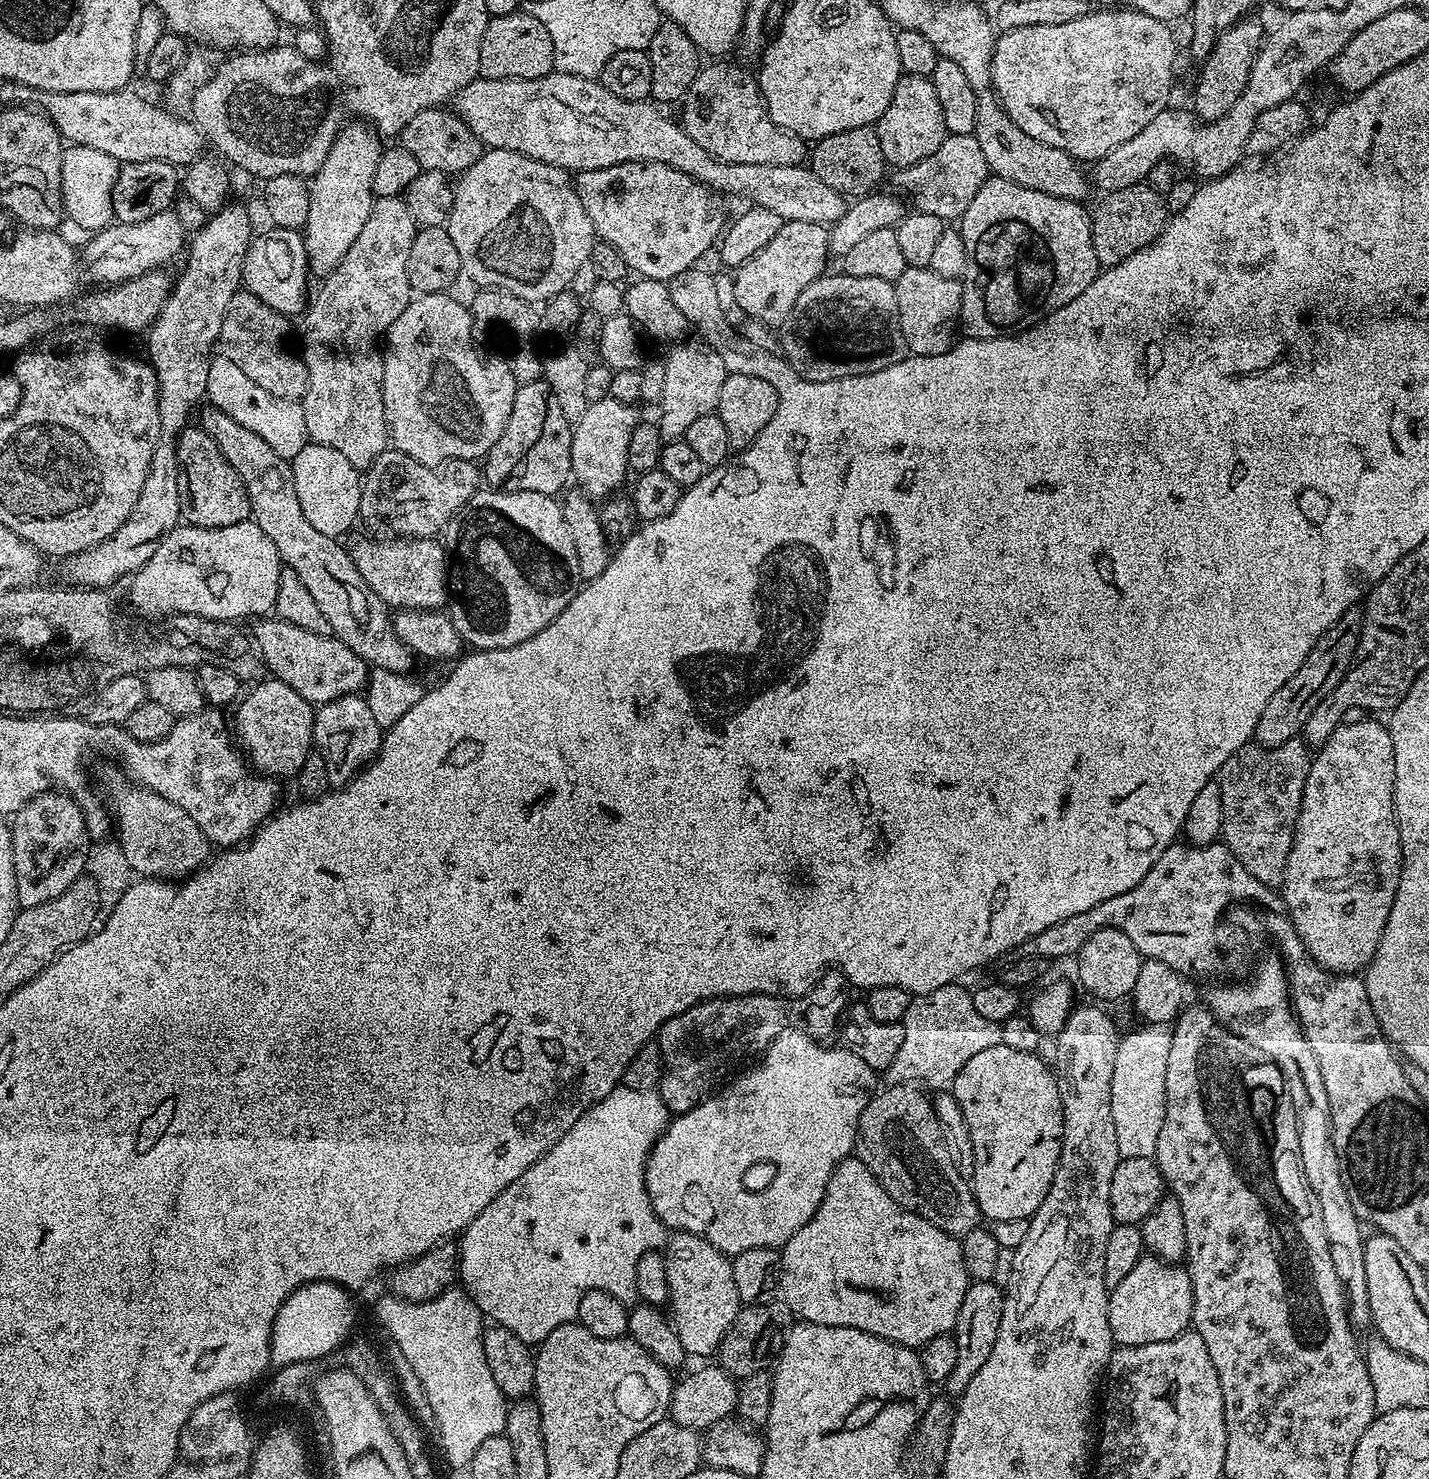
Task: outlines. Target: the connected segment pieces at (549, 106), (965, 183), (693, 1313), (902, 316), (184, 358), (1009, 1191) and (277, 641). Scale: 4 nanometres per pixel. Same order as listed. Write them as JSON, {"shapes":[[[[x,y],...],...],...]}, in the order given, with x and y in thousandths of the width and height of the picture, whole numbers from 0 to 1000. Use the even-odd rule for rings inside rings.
{"shapes":[[[[387,47],[383,51],[379,53],[371,53],[370,54],[339,54],[334,53],[332,55],[329,55],[329,58],[326,58],[318,66],[318,75],[319,78],[323,78],[326,82],[326,85],[329,85],[329,88],[332,88],[336,97],[341,100],[348,100],[348,101],[360,101],[362,104],[368,104],[371,107],[376,107],[376,110],[382,110],[385,112],[390,112],[395,114],[398,118],[405,118],[407,116],[412,116],[413,115],[421,115],[424,112],[432,112],[435,110],[463,110],[466,112],[472,112],[472,115],[477,115],[480,118],[483,118],[489,124],[495,124],[500,130],[507,131],[510,130],[512,133],[521,133],[524,139],[535,141],[536,142],[542,142],[542,145],[544,145],[547,150],[555,149],[556,150],[570,150],[570,151],[576,151],[582,153],[584,151],[586,147],[589,147],[592,140],[592,134],[586,128],[584,128],[581,126],[578,126],[578,123],[575,123],[575,120],[572,120],[572,118],[570,118],[568,113],[556,111],[556,112],[525,112],[519,110],[505,110],[500,107],[494,101],[491,101],[491,99],[488,99],[488,96],[486,96],[486,93],[483,93],[483,91],[480,91],[478,83],[470,81],[467,78],[464,78],[461,76],[463,74],[456,69],[449,69],[447,68],[436,68],[430,64],[427,64],[427,61],[424,61],[419,53],[415,53],[411,54],[407,51],[402,50],[396,50]]],[[[661,91],[659,99],[656,99],[651,107],[645,107],[645,110],[628,116],[626,118],[628,126],[633,127],[632,132],[637,138],[638,135],[638,140],[640,143],[654,145],[654,147],[661,150],[671,149],[676,139],[682,137],[682,131],[684,131],[693,120],[690,106],[687,105],[687,99],[684,99],[682,91]]],[[[470,833],[468,835],[465,847],[466,853],[466,870],[467,870],[467,882],[470,884],[469,892],[472,896],[474,905],[477,905],[477,910],[482,918],[498,917],[504,913],[505,905],[508,905],[508,899],[514,894],[519,884],[516,875],[516,870],[514,870],[512,852],[501,844],[496,838],[486,836],[482,833]]],[[[651,181],[648,181],[635,181],[635,183],[631,185],[631,187],[627,189],[626,191],[627,193],[627,201],[628,201],[628,215],[631,218],[631,226],[634,229],[634,231],[635,232],[635,237],[638,241],[653,241],[654,239],[662,239],[666,235],[667,233],[670,232],[670,227],[669,227],[669,222],[670,224],[670,220],[672,218],[672,210],[673,210],[673,199],[675,198],[673,192],[672,189],[666,189],[665,188],[659,188],[659,185],[654,185],[654,183]]],[[[160,137],[157,139],[156,141],[153,143],[148,144],[148,146],[143,149],[142,153],[139,156],[135,158],[134,162],[132,165],[130,170],[130,180],[125,188],[121,191],[121,195],[118,198],[116,204],[114,206],[113,210],[109,214],[108,218],[106,222],[103,224],[102,228],[104,227],[104,238],[106,243],[107,247],[109,249],[109,253],[108,250],[108,256],[110,260],[110,268],[111,270],[111,288],[112,289],[112,297],[109,298],[108,302],[108,307],[105,310],[105,318],[102,318],[102,326],[99,326],[99,334],[97,334],[97,339],[94,339],[94,345],[91,345],[91,350],[88,350],[88,353],[85,353],[85,356],[83,356],[83,358],[80,358],[80,361],[77,361],[77,364],[74,364],[71,366],[69,366],[69,369],[63,369],[60,372],[53,373],[51,376],[47,377],[44,379],[45,384],[48,386],[47,394],[50,396],[55,396],[57,398],[66,398],[68,399],[76,399],[78,398],[78,395],[80,392],[84,392],[92,390],[96,385],[99,383],[102,383],[102,380],[105,380],[105,377],[108,377],[108,372],[109,368],[112,367],[112,364],[118,360],[121,360],[122,357],[127,354],[127,350],[126,348],[126,337],[125,337],[125,310],[123,309],[123,297],[125,296],[126,293],[129,289],[132,289],[133,279],[139,274],[139,270],[143,268],[146,263],[146,257],[147,252],[147,245],[151,238],[151,235],[153,233],[154,224],[155,223],[155,219],[158,215],[158,210],[161,207],[161,204],[164,201],[165,198],[169,197],[169,190],[171,188],[171,173],[174,170],[174,168],[176,166],[176,160],[178,159],[178,155],[176,155],[176,146],[170,141],[168,138],[164,137]]],[[[700,705],[698,707],[693,707],[693,710],[687,710],[687,713],[682,713],[682,715],[679,715],[679,718],[676,718],[676,721],[673,721],[673,723],[670,723],[670,726],[666,730],[665,738],[666,738],[667,742],[669,743],[670,748],[672,748],[672,755],[675,757],[675,761],[677,762],[677,771],[680,773],[680,795],[679,792],[680,807],[686,816],[686,823],[689,826],[721,824],[726,818],[726,815],[729,815],[729,813],[735,805],[735,799],[738,799],[738,791],[740,788],[742,773],[745,769],[745,751],[739,725],[735,721],[734,717],[733,719],[729,715],[730,713],[724,711],[707,710],[707,707]]],[[[182,418],[177,422],[179,423],[175,425],[175,429],[185,452],[192,459],[200,461],[200,464],[209,467],[219,477],[234,475],[234,472],[248,471],[257,463],[259,450],[234,430],[217,429],[217,426],[195,418]]]]}

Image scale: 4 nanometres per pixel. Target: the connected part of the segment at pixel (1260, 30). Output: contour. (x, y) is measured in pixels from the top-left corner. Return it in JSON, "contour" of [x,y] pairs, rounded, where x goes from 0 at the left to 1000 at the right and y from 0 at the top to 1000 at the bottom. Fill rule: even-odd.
{"contour":[[[871,12],[867,16],[861,16],[853,22],[851,30],[837,54],[837,63],[834,65],[833,75],[840,81],[852,81],[855,80],[869,66],[869,61],[872,61],[872,55],[876,49],[876,41],[881,35],[886,24],[886,19],[879,14],[879,12]]]}

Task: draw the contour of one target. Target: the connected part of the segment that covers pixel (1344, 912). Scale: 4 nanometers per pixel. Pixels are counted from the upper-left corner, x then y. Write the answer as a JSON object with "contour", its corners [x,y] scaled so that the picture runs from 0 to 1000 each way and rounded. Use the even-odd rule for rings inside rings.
{"contour":[[[961,485],[945,488],[944,490],[938,489],[931,496],[929,501],[924,504],[922,508],[917,512],[915,525],[911,534],[911,545],[906,561],[906,569],[903,575],[903,580],[900,580],[897,608],[899,615],[904,621],[903,629],[908,630],[910,633],[917,648],[920,652],[926,653],[929,657],[949,659],[957,655],[957,652],[960,651],[962,645],[966,639],[967,632],[970,629],[970,623],[973,621],[973,613],[976,613],[976,607],[978,604],[980,586],[981,586],[981,572],[980,571],[980,562],[977,555],[977,543],[976,542],[976,528],[976,504],[974,504],[972,490],[971,489],[965,490]]]}

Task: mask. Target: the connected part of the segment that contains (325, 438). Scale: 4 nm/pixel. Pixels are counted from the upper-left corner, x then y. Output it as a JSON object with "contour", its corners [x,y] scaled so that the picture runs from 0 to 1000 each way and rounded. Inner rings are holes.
{"contour":[[[283,134],[261,135],[253,158],[242,169],[242,174],[226,189],[224,198],[220,198],[211,214],[211,243],[216,251],[216,263],[211,272],[216,295],[220,300],[237,304],[253,318],[256,318],[273,300],[269,279],[267,231],[290,201],[286,178],[292,156],[290,145]]]}

